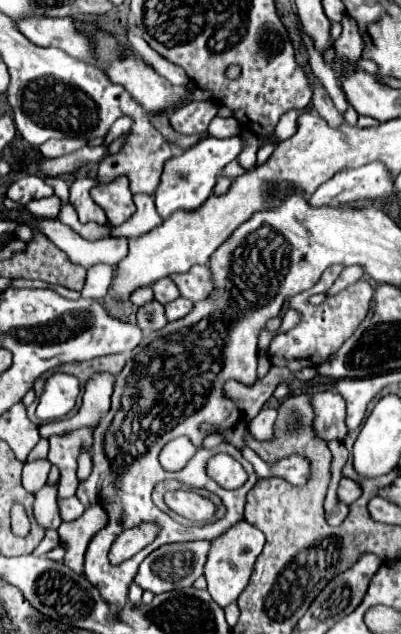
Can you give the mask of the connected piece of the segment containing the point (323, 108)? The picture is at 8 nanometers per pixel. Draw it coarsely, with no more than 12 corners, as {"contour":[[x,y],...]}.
{"contour":[[308,77],[312,107],[328,123],[340,125],[342,113],[334,109],[322,81]]}

